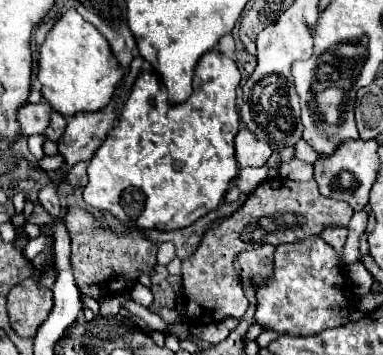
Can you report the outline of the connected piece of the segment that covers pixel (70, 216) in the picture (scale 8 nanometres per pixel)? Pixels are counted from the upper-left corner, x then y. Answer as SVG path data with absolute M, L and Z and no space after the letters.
M69 207L63 217L67 231L71 235L71 265L75 273L75 283L83 295L101 299L121 291L129 291L141 273L153 275L157 265L157 247L145 239L139 231L127 235L115 235L95 227L95 217L83 207Z

